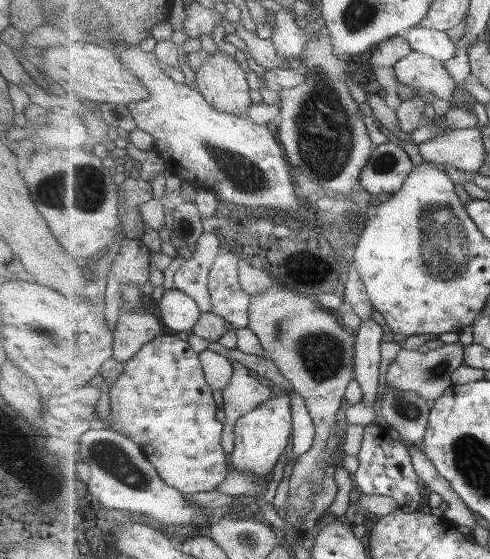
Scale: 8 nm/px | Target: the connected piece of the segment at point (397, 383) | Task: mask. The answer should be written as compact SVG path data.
M459 339L451 344L447 343L443 346L421 353L416 350L401 349L399 355L395 358L393 364L388 369L386 382L383 383L380 393L380 401L384 394L384 386L387 388L397 388L397 390L409 390L417 392L425 400L436 401L445 391L453 384L451 378L452 373L456 372L463 362L465 362L465 344Z

